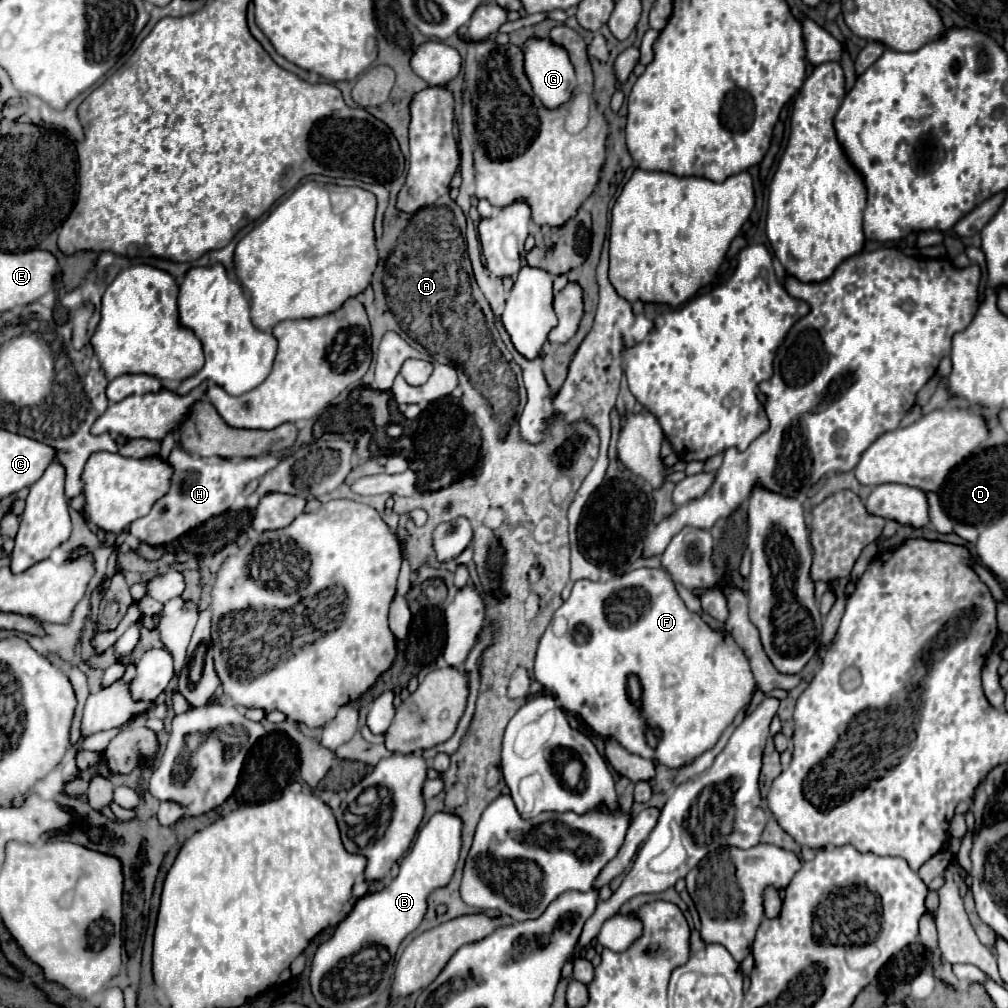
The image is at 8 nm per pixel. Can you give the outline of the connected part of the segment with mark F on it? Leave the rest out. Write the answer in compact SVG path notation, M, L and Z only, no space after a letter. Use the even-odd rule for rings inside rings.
M647 567L629 571L621 577L613 577L605 583L595 583L595 581L587 581L587 579L577 581L573 585L569 599L555 611L547 631L543 633L543 637L539 641L537 659L535 659L535 679L545 687L545 691L549 691L557 699L557 703L565 711L581 715L585 719L585 723L597 735L613 737L627 751L647 757L647 759L657 759L661 765L667 765L671 769L679 769L683 765L689 765L701 753L705 753L709 747L713 747L713 743L717 743L717 739L721 737L725 727L733 723L735 715L751 701L751 697L755 693L755 679L753 679L753 673L749 667L749 659L745 659L745 653L741 651L741 647L737 647L737 643L733 643L733 637L727 632L713 631L711 627L707 627L697 613L693 613L685 607L685 603L677 595L677 589L675 589L671 577L663 569L647 569ZM631 675L637 677L637 681L641 685L641 699L639 701L631 701L631 697L627 693L627 681Z

